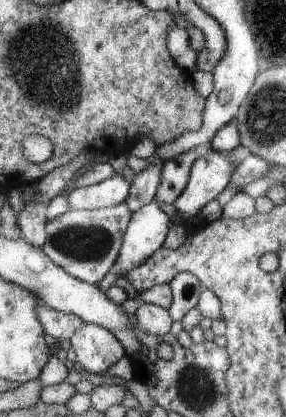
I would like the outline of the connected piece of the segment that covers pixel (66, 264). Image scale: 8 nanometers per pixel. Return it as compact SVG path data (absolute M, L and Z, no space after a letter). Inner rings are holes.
M120 202L111 208L93 210L69 208L44 222L43 254L77 280L97 284L117 258L121 240L132 212Z

